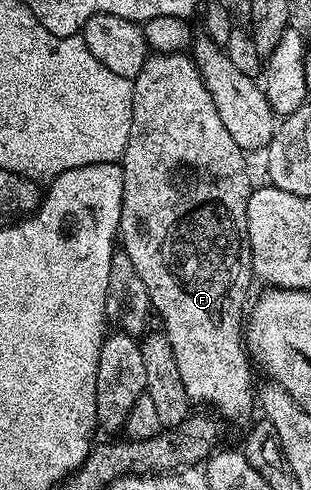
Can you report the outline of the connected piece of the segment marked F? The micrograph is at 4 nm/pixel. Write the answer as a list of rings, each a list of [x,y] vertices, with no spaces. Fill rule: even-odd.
[[[156,52],[148,55],[141,74],[137,74],[133,81],[133,126],[129,126],[129,142],[125,146],[125,154],[121,161],[123,170],[123,205],[119,219],[121,248],[133,262],[137,270],[137,278],[145,282],[145,290],[151,299],[152,309],[163,319],[161,328],[173,348],[178,373],[181,374],[190,403],[214,410],[224,421],[239,420],[242,416],[249,415],[251,411],[255,412],[257,408],[256,389],[253,386],[251,388],[252,363],[245,349],[244,336],[247,291],[250,290],[251,284],[253,285],[251,247],[247,237],[247,200],[251,197],[253,183],[251,184],[251,176],[247,173],[246,159],[248,160],[248,157],[243,149],[237,146],[237,142],[233,142],[229,130],[225,130],[221,122],[221,114],[217,114],[217,106],[213,106],[213,98],[207,87],[203,85],[203,79],[194,59],[187,52]]]

